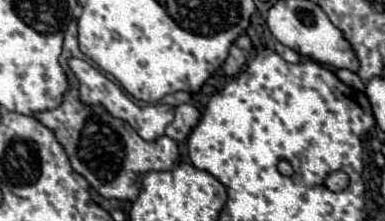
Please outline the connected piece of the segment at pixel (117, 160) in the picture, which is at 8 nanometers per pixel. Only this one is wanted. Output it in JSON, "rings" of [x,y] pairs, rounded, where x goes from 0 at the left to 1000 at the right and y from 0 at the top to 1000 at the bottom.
{"rings":[[[187,100],[171,136],[166,163],[161,253],[156,253],[156,290],[166,308],[166,326],[182,353],[187,407],[171,416],[166,462],[125,507],[104,507],[88,516],[114,570],[125,570],[130,588],[140,588],[151,643],[171,670],[171,697],[187,724],[187,760],[213,787],[234,842],[275,905],[312,905],[312,914],[348,914],[364,842],[369,842],[369,805],[379,778],[395,769],[447,769],[462,697],[457,697],[457,643],[442,633],[436,615],[416,615],[395,643],[369,633],[353,588],[343,588],[338,561],[327,561],[312,534],[286,525],[286,507],[270,480],[239,480],[239,471],[218,471],[208,452],[203,425],[203,362],[192,344],[192,326],[177,308],[177,271],[182,262],[213,262],[229,271],[208,217],[203,217],[203,154],[197,154],[197,100]]]}

